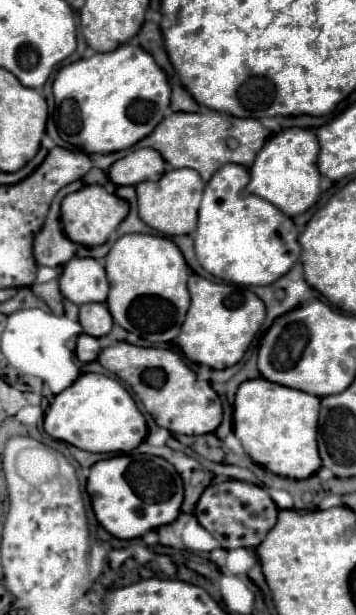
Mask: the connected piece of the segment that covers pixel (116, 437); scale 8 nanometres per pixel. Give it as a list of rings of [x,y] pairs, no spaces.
[[[81,374],[51,402],[45,414],[45,432],[87,452],[131,452],[145,440],[147,424],[121,382],[105,374]]]

